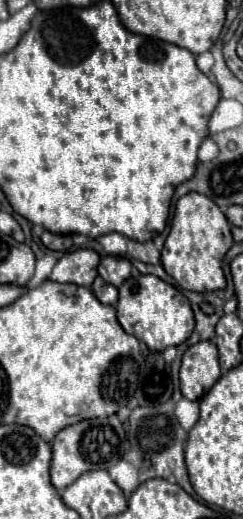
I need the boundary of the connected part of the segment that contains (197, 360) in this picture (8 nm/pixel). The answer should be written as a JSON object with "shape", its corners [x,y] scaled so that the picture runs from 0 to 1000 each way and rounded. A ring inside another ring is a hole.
{"shape":[[[819,657],[753,680],[745,696],[745,757],[778,773],[819,773],[901,730],[893,669],[868,657]]]}

